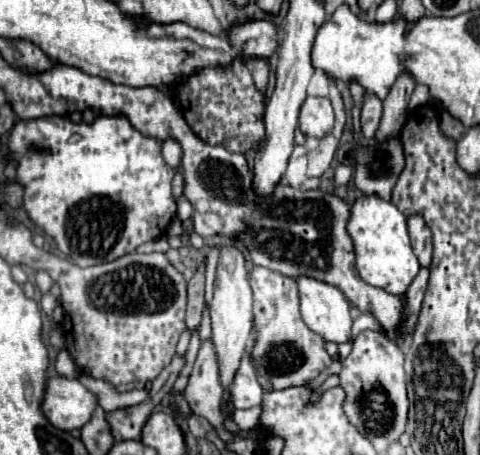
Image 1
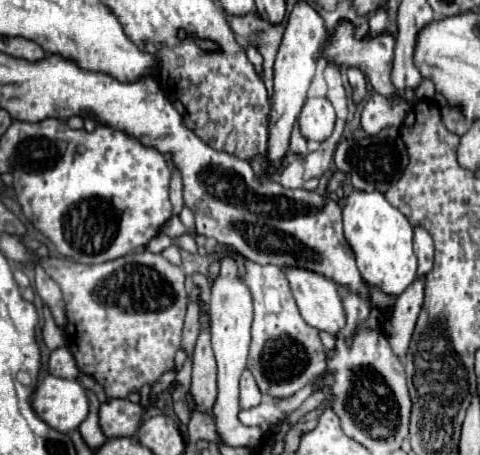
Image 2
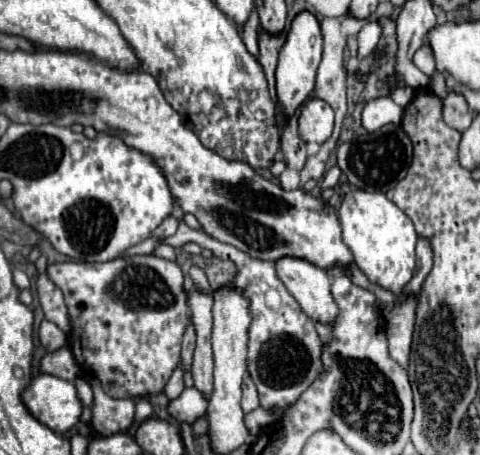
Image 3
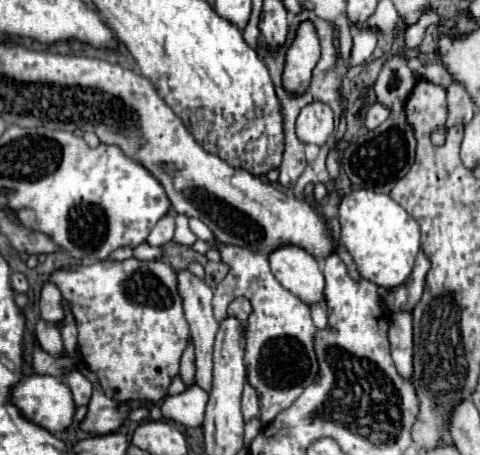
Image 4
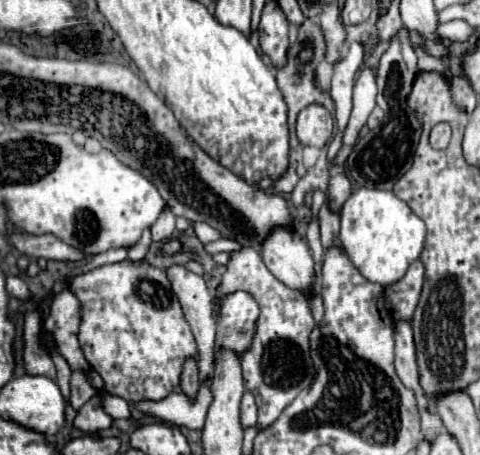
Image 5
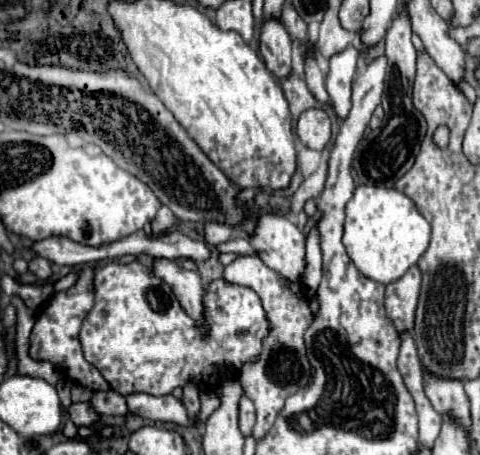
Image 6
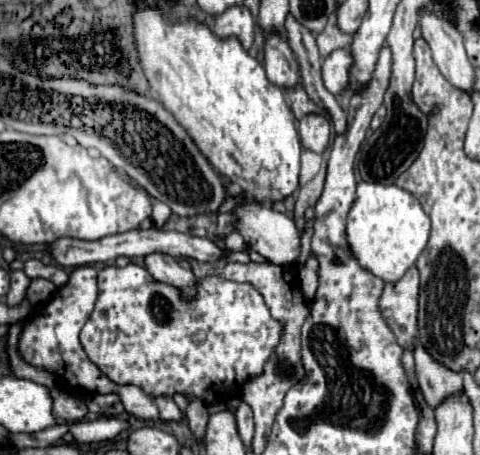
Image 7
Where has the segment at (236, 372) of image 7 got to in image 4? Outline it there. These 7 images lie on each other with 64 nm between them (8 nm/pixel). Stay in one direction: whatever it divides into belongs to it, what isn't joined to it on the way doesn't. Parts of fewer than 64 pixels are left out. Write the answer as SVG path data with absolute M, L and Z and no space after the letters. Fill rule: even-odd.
M128 258L124 262L114 262L114 260L104 260L104 262L96 262L92 266L72 266L72 268L64 268L64 270L56 270L50 280L60 288L62 298L70 302L72 306L72 314L76 316L76 324L78 324L78 352L82 362L98 376L100 386L104 390L104 394L112 400L118 402L158 402L162 398L166 398L168 386L172 382L174 376L178 376L178 366L180 366L180 356L184 352L184 348L190 342L190 330L188 330L188 322L184 318L184 310L180 306L180 294L176 290L176 270L166 266L160 260L136 260L136 258ZM240 296L240 298L234 298L228 306L228 316L234 316L240 320L242 324L242 330L246 330L246 322L248 322L248 316L252 314L252 304L248 298Z

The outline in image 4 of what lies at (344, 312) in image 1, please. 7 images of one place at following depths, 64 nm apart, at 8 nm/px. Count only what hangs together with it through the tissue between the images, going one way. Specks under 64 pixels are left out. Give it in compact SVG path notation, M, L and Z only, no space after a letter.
M292 244L288 248L276 248L268 256L268 262L276 280L302 302L314 304L324 300L324 276L316 258L308 256L304 248L292 248Z

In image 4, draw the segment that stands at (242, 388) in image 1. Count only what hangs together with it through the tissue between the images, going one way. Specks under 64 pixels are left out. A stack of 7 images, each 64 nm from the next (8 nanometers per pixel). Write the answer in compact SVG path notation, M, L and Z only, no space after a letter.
M250 384L244 386L244 394L242 394L242 414L244 414L244 420L252 420L252 418L258 418L258 396L256 396L256 390L250 388Z

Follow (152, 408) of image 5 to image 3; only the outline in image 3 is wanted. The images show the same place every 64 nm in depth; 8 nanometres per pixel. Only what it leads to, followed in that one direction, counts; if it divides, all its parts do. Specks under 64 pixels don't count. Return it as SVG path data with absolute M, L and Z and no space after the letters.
M186 388L178 398L168 402L168 414L180 422L194 424L200 416L206 414L208 400L204 398L202 392L196 388Z

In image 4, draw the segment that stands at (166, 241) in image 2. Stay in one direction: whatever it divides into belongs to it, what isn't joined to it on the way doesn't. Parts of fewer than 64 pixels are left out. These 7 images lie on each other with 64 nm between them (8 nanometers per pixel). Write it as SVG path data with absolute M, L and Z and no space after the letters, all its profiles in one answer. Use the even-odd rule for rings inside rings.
M180 214L176 216L176 234L174 234L174 240L180 242L180 244L188 244L188 246L192 246L196 242L196 236L188 228L188 218L186 216L180 216ZM220 244L222 262L230 266L226 278L216 286L213 297L213 313L218 322L227 315L228 305L234 298L244 296L252 302L252 316L246 334L246 378L258 392L260 422L270 424L284 408L288 408L306 386L310 386L318 374L318 362L314 354L316 326L310 318L310 308L298 296L288 292L270 272L266 256L248 252L248 248Z

